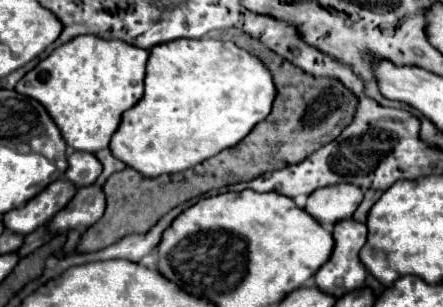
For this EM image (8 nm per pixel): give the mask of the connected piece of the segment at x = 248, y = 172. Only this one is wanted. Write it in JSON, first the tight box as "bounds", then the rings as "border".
{"bounds":[75,28,357,254],"border":[[[235,28],[211,32],[209,38],[229,40],[237,44],[239,48],[257,56],[265,64],[265,68],[271,72],[275,80],[277,96],[273,100],[271,114],[267,116],[267,124],[271,124],[271,128],[267,128],[267,132],[259,136],[259,140],[267,140],[267,144],[251,144],[251,140],[243,140],[237,146],[219,152],[217,156],[205,160],[203,164],[191,170],[171,174],[171,176],[159,176],[151,180],[139,176],[135,170],[129,170],[129,168],[113,174],[111,178],[107,178],[103,186],[103,192],[107,196],[105,214],[97,224],[93,224],[91,228],[83,232],[75,248],[79,254],[111,246],[113,242],[119,242],[127,234],[147,232],[163,214],[179,206],[179,202],[183,204],[209,190],[217,190],[235,182],[253,180],[255,176],[261,176],[267,170],[279,170],[279,168],[285,168],[287,164],[297,164],[305,160],[309,154],[313,154],[317,148],[335,140],[343,132],[343,128],[351,124],[357,100],[355,96],[349,94],[347,88],[343,88],[339,80],[313,78],[305,74],[303,70],[295,68],[293,64],[289,64],[287,60],[283,60],[281,56],[267,50],[259,40],[249,38],[245,32],[235,30]]]}

